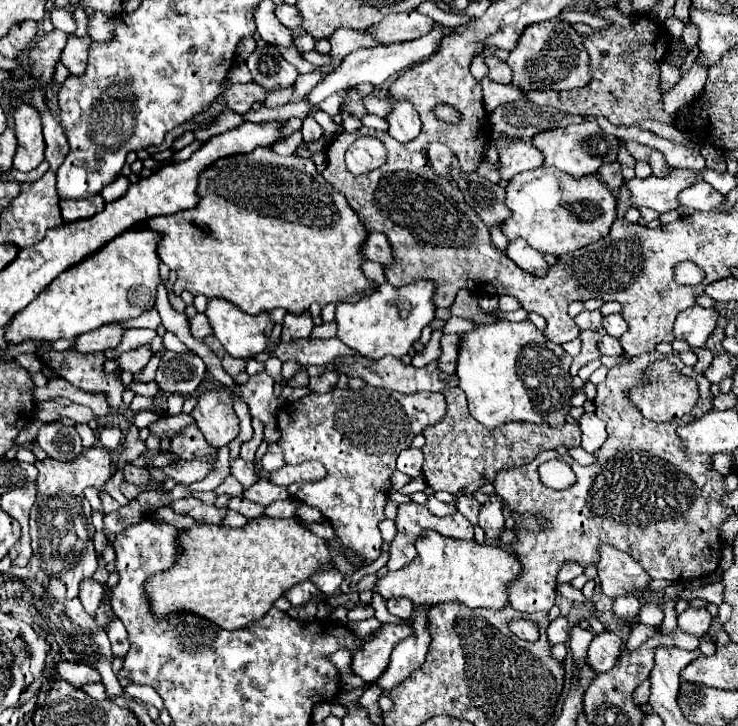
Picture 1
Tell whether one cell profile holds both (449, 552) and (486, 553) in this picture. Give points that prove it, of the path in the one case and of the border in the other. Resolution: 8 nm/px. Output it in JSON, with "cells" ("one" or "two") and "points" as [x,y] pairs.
{"cells":"one","points":[[465,557]]}

